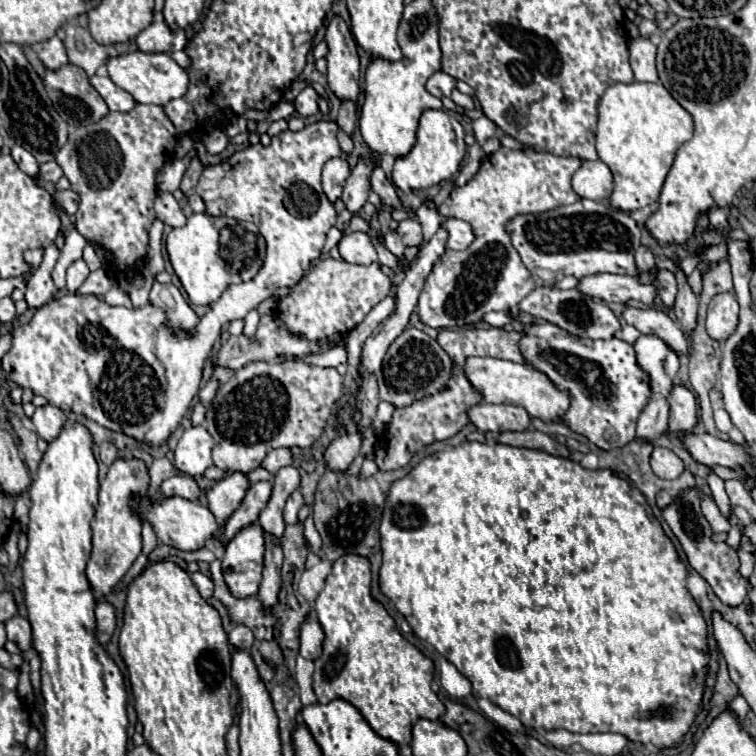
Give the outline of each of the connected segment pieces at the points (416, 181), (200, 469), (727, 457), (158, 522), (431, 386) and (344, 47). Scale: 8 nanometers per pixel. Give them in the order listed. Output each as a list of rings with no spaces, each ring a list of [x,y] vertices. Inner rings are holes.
[[[425,110],[419,120],[415,146],[409,150],[409,154],[395,158],[393,174],[391,174],[393,184],[405,194],[409,194],[411,190],[429,188],[451,180],[459,172],[459,164],[467,152],[463,138],[465,138],[465,132],[455,114],[447,110]]]
[[[203,426],[187,428],[175,448],[175,466],[189,476],[203,476],[211,462],[213,438]]]
[[[687,432],[681,436],[683,448],[691,454],[691,458],[699,464],[711,466],[711,464],[721,464],[727,468],[735,468],[735,466],[745,466],[745,468],[753,468],[749,462],[749,454],[747,448],[733,444],[733,442],[725,442],[721,438],[715,438],[711,434],[695,434],[695,432]]]
[[[163,498],[163,504],[157,504],[155,500],[143,500],[143,502],[133,500],[131,504],[133,504],[133,510],[141,518],[151,522],[157,538],[163,544],[169,544],[169,546],[185,550],[185,552],[203,548],[219,532],[219,524],[217,524],[213,512],[201,502],[189,502],[189,500],[183,500],[183,498]]]
[[[407,328],[387,350],[383,358],[381,378],[379,378],[379,394],[381,400],[395,404],[397,408],[409,406],[413,400],[419,400],[427,394],[439,392],[451,374],[451,360],[447,352],[437,344],[435,338],[429,338],[423,330]],[[401,388],[401,392],[399,392]]]
[[[335,16],[327,28],[327,34],[325,34],[325,40],[327,40],[327,46],[329,46],[329,54],[327,54],[327,82],[329,82],[329,88],[333,90],[333,94],[339,98],[339,100],[353,100],[357,102],[357,96],[359,96],[359,54],[357,54],[357,44],[347,28],[347,24]]]

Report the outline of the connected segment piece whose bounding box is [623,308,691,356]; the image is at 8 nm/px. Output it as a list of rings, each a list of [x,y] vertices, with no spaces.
[[[625,308],[623,320],[635,326],[641,334],[651,334],[665,340],[665,344],[669,344],[669,348],[673,348],[673,352],[677,352],[679,356],[689,356],[689,338],[663,310]]]

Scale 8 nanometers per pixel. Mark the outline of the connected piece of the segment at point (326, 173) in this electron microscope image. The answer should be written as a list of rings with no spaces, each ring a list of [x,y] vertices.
[[[333,158],[325,164],[325,168],[323,168],[323,192],[331,204],[335,204],[335,200],[341,198],[341,192],[343,192],[343,186],[345,186],[349,172],[351,170],[349,170],[347,162],[341,158]]]

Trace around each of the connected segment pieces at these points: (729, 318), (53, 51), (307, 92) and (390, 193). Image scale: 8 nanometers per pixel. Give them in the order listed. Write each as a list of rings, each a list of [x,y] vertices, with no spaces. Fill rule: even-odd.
[[[725,292],[725,294],[717,294],[707,308],[707,334],[717,340],[723,342],[727,340],[739,322],[739,304],[735,300],[733,294]]]
[[[53,36],[53,38],[45,40],[45,42],[33,44],[33,50],[37,52],[37,56],[41,58],[41,62],[45,64],[47,70],[59,70],[61,66],[69,64],[65,46],[63,46],[63,42],[57,36]]]
[[[305,88],[305,90],[293,100],[293,104],[295,104],[295,110],[297,110],[303,118],[313,116],[313,114],[319,112],[319,108],[317,108],[317,92],[315,92],[313,88]]]
[[[375,166],[373,174],[371,174],[371,186],[373,186],[373,192],[377,192],[385,204],[389,204],[393,208],[403,208],[403,202],[399,200],[397,192],[395,192],[395,186],[387,180],[381,166]]]

